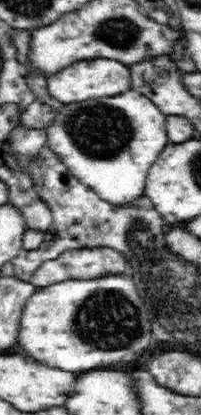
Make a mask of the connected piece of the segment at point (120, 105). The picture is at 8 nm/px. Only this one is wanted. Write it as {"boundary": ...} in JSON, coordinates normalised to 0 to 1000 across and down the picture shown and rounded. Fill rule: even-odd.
{"boundary":[[[637,214],[627,224],[547,239],[323,251],[274,284],[269,301],[229,318],[259,359],[323,386],[343,412],[547,489],[637,489],[706,470],[736,410],[841,347],[821,311],[831,277],[726,229],[667,214]]]}

